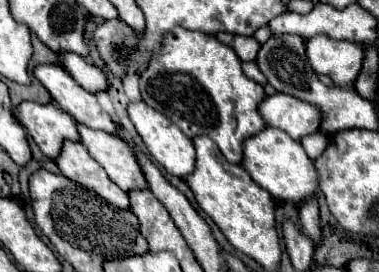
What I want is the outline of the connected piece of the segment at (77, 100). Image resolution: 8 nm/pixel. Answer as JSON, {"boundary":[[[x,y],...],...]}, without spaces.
{"boundary":[[[38,65],[34,69],[36,79],[40,79],[40,83],[50,91],[52,99],[74,117],[76,123],[92,127],[92,129],[100,129],[108,135],[118,137],[118,129],[116,123],[112,121],[112,117],[100,107],[98,99],[94,93],[82,89],[68,71],[64,71],[62,67],[56,65]]]}

